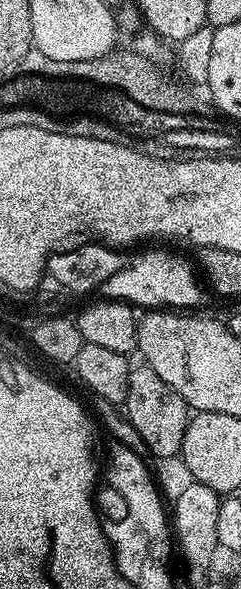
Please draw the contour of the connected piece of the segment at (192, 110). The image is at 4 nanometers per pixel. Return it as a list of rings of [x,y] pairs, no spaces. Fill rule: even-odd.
[[[33,47],[28,50],[26,56],[22,59],[17,67],[17,72],[22,75],[42,75],[54,76],[56,78],[76,78],[90,80],[96,86],[114,88],[116,91],[126,93],[128,97],[137,101],[138,105],[143,105],[148,109],[155,109],[159,112],[182,113],[183,115],[202,115],[209,116],[215,103],[213,94],[207,82],[191,82],[192,91],[178,89],[166,81],[156,79],[150,71],[146,71],[148,63],[142,61],[141,56],[118,55],[112,57],[109,54],[100,58],[91,58],[90,61],[57,61],[51,60],[50,57],[42,53],[41,50]]]

